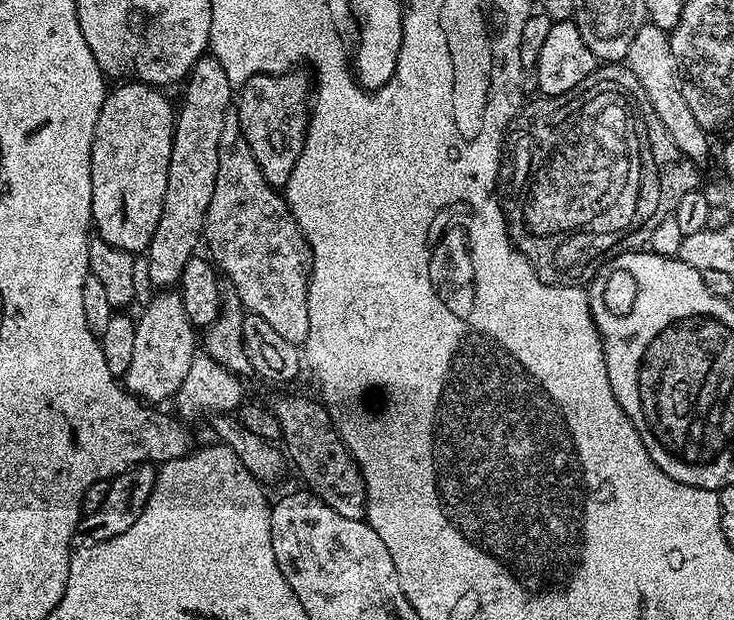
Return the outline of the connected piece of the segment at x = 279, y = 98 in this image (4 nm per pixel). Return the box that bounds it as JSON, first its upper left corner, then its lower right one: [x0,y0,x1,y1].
[234,70,312,190]

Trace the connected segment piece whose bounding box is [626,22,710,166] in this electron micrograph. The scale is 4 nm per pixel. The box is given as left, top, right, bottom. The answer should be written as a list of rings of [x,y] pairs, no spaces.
[[[645,22],[634,34],[634,42],[630,42],[630,50],[626,57],[626,65],[634,72],[642,90],[646,90],[654,112],[665,127],[667,134],[673,139],[674,146],[681,155],[697,165],[703,165],[708,156],[708,140],[710,133],[694,118],[690,105],[686,103],[686,94],[682,94],[682,80],[680,78],[680,63],[674,58],[674,50],[668,41],[669,33],[663,32],[651,22]]]

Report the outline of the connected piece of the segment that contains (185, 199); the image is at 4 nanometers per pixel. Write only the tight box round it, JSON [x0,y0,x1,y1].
[146,54,234,290]

